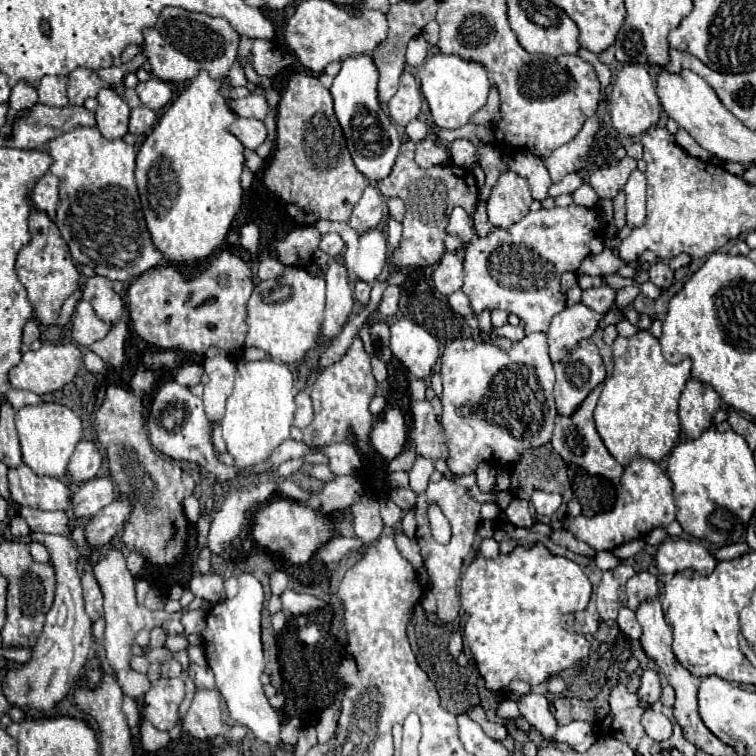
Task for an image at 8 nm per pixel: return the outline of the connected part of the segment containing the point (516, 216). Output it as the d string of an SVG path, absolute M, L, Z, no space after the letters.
M507 169L499 175L487 199L489 223L495 227L509 227L529 213L531 189L527 179Z

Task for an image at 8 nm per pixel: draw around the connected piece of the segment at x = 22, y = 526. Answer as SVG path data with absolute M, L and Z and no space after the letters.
M15 515L15 517L11 519L9 529L11 529L11 535L13 535L13 537L19 537L19 539L27 539L29 533L31 533L27 521L25 521L21 515Z

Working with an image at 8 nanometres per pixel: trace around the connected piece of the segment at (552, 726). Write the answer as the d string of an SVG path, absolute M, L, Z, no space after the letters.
M531 693L531 695L525 695L521 697L519 701L519 711L521 715L539 731L543 733L545 737L553 737L555 735L558 724L549 709L549 701L545 695L537 695L537 693Z

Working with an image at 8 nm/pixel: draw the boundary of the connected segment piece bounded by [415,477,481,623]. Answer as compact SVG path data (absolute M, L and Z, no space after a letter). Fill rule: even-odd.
M445 477L439 483L429 483L427 491L417 497L417 505L415 505L415 513L417 513L417 541L419 541L419 547L421 547L421 557L423 557L425 569L427 569L429 579L431 579L431 591L437 597L437 617L443 623L449 623L449 621L453 621L459 615L461 601L459 601L459 593L457 593L457 581L459 581L459 577L463 573L463 559L471 551L475 533L477 533L477 525L481 521L479 511L481 511L481 503L477 499L473 499L465 487L461 487L455 481L449 481ZM429 503L439 505L439 509L443 511L443 515L451 523L453 535L451 535L451 541L447 545L437 543L433 539L433 535L431 535L429 517L427 517Z

